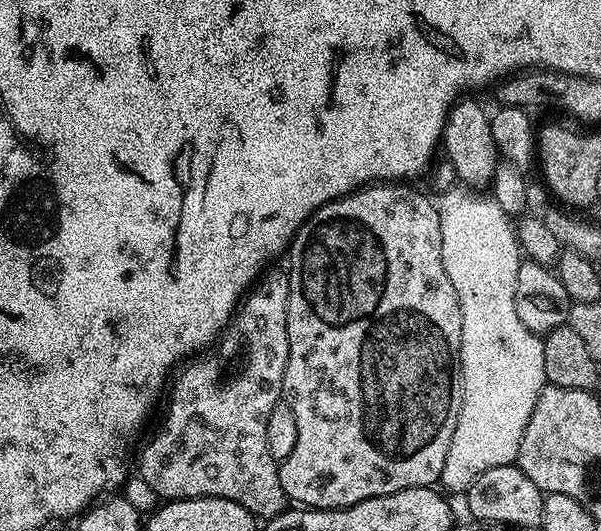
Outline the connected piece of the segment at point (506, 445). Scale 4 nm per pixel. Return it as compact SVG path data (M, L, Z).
M455 188L444 198L439 198L438 208L442 223L442 263L446 267L450 283L454 283L462 315L458 362L462 392L458 423L454 427L450 451L446 451L446 463L442 463L439 484L445 485L449 494L464 495L474 483L474 479L482 475L482 471L490 471L490 467L502 467L515 462L522 435L526 431L526 423L530 423L534 403L538 403L538 395L546 384L546 363L542 359L543 340L523 326L522 319L518 319L514 303L514 279L518 275L522 252L513 222L491 196L475 197L472 194L475 192Z

